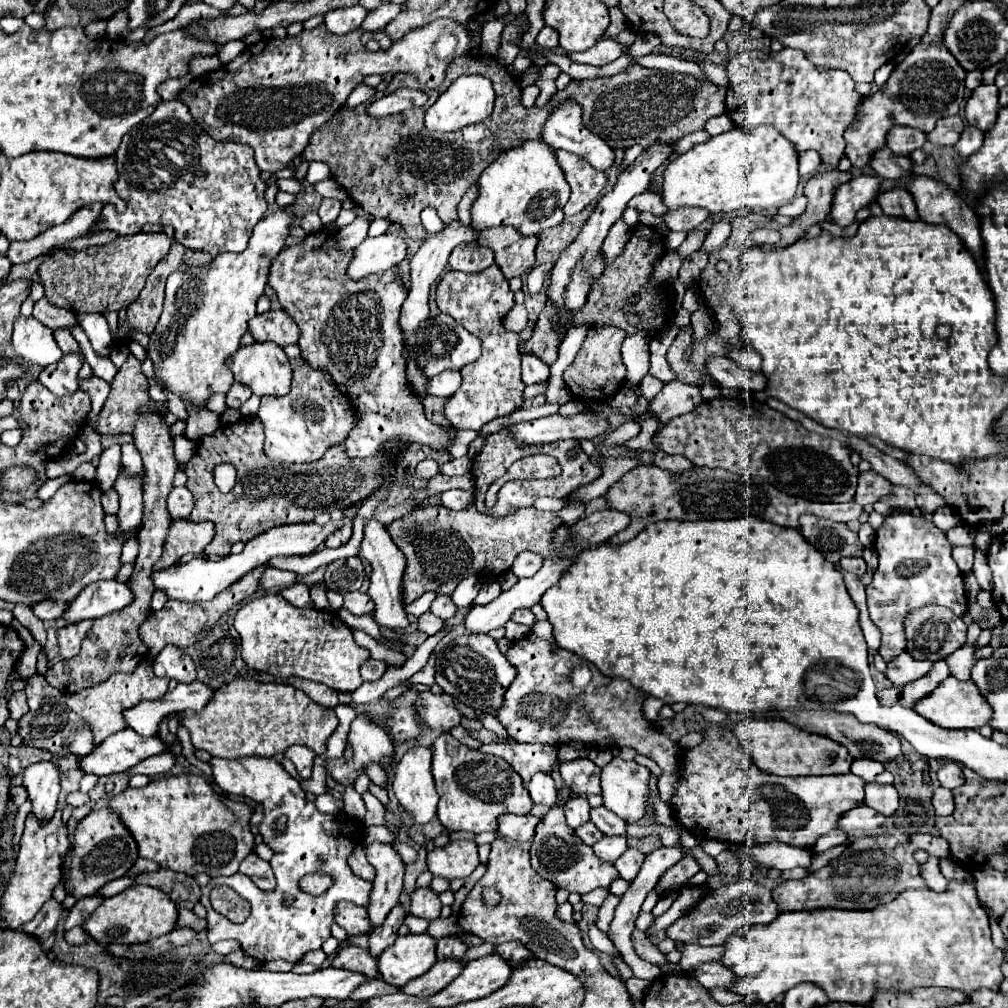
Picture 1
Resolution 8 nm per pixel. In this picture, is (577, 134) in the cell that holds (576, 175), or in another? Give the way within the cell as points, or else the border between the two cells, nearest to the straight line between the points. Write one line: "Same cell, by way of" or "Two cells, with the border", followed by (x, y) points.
Two cells, with the border (553, 149), (565, 150), (566, 152), (581, 156), (596, 170), (605, 172)

